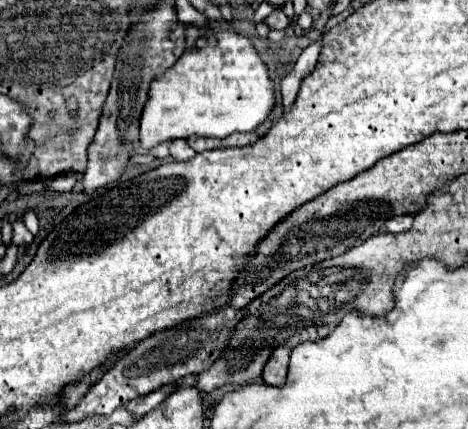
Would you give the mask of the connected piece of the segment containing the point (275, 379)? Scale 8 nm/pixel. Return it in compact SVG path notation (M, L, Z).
M278 346L264 366L264 372L262 372L264 382L270 386L284 386L288 376L288 360L290 360L290 348Z

